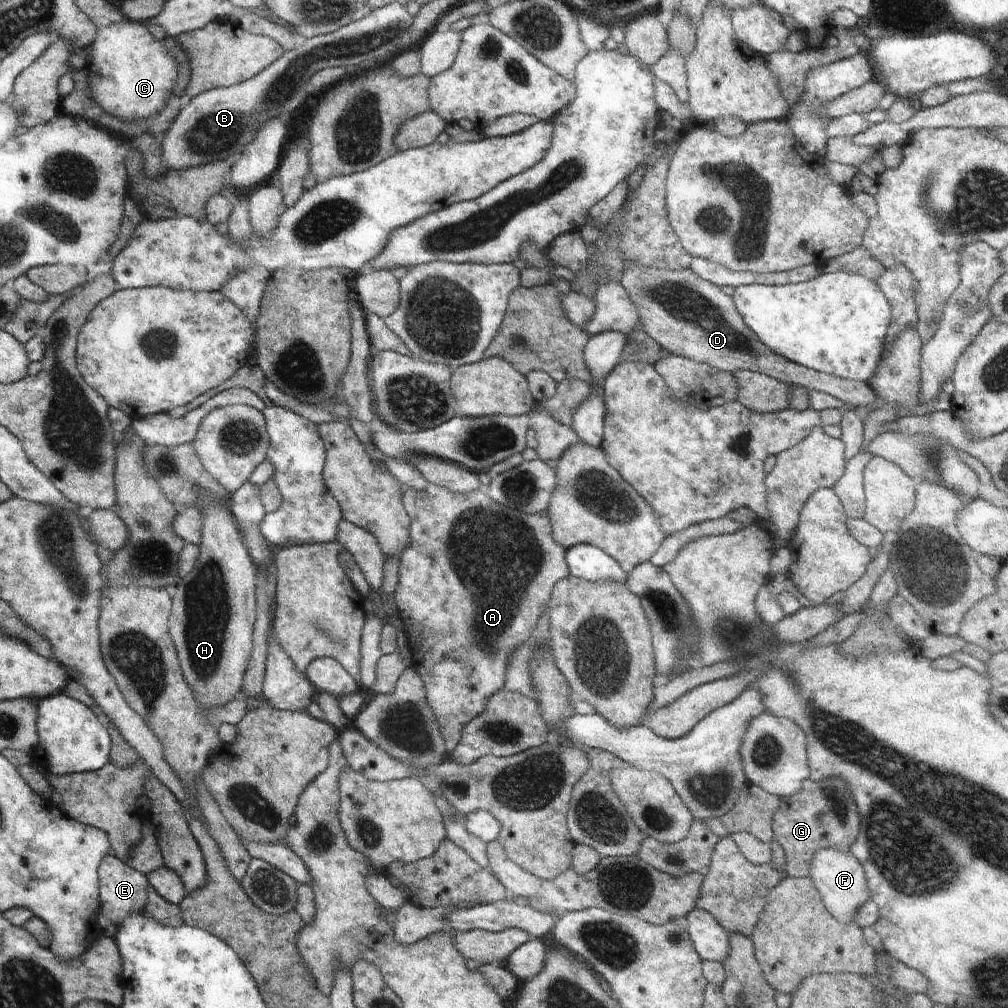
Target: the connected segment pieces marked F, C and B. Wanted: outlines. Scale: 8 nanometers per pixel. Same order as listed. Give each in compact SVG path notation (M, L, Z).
M817 848L810 860L808 878L814 882L824 907L838 922L856 923L856 910L871 900L866 881L866 870L851 853L840 852L836 848Z
M124 19L110 24L108 28L96 28L96 40L90 46L88 70L88 92L92 102L120 118L124 122L152 118L172 96L172 86L178 80L178 66L170 54L167 41L160 41L148 30L148 25Z
M392 2L371 10L361 20L354 20L335 32L300 39L293 50L285 51L282 58L249 80L192 97L160 142L164 170L196 168L200 164L226 161L234 154L240 154L266 120L289 118L307 107L311 97L305 89L316 72L334 67L363 68L373 62L384 62L388 54L393 57L411 43L410 30L414 20L405 6Z

